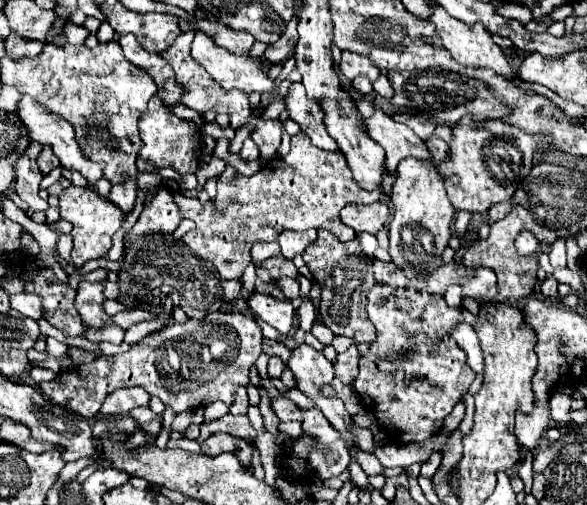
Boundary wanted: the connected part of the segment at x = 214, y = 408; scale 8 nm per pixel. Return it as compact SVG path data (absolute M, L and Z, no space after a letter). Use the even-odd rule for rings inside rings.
M222 401L210 403L204 408L204 422L216 420L216 418L220 418L220 416L224 416L224 414L227 414L228 412L228 407L224 406Z

